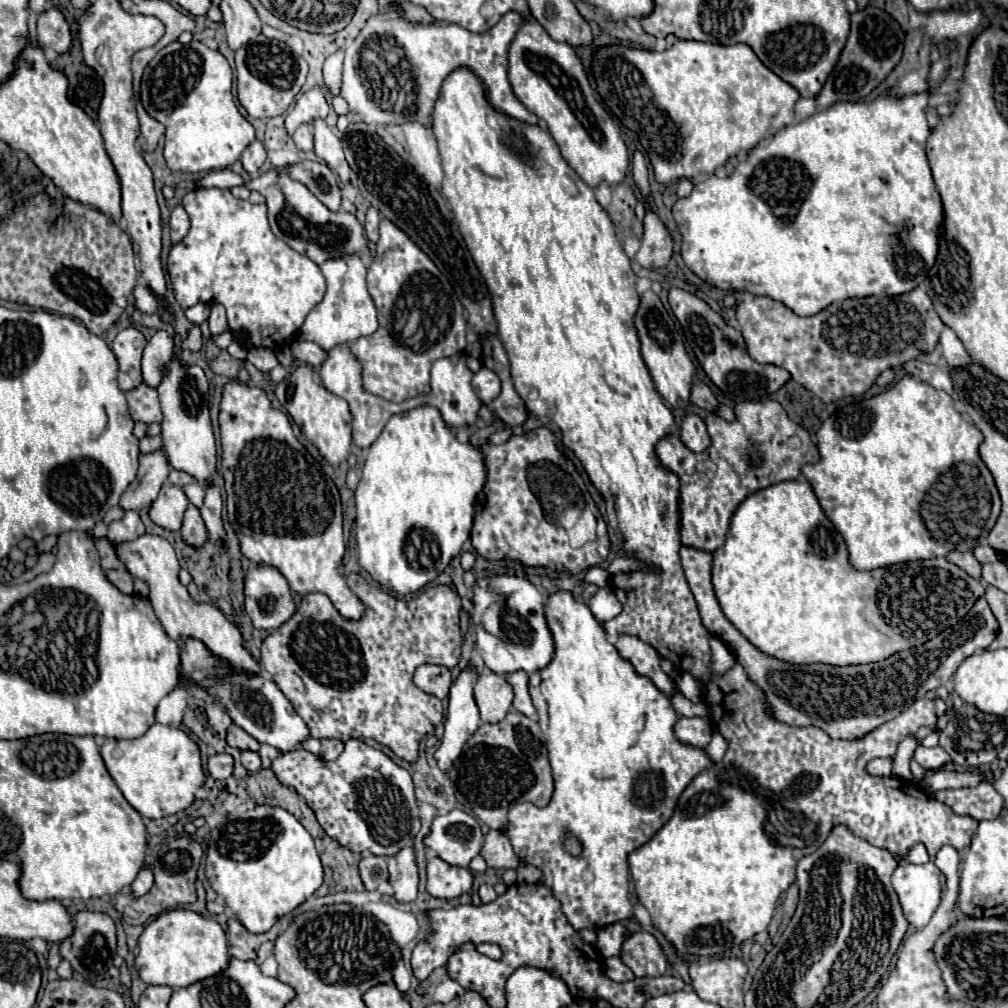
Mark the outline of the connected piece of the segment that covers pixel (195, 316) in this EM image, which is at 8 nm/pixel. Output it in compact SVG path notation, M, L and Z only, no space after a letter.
M198 303L185 311L187 319L194 324L202 324L210 315L210 305Z

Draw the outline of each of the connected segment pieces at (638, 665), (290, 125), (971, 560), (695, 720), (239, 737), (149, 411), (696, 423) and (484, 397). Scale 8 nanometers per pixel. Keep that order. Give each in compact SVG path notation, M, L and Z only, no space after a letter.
M623 633L623 635L617 637L615 647L617 647L619 655L625 661L629 661L639 675L649 677L653 681L653 685L659 691L663 691L667 697L671 695L671 691L677 689L677 685L673 683L673 679L661 671L661 667L659 667L661 657L657 655L657 651L651 645L647 645L645 641L641 641L635 635Z
M313 87L311 91L303 93L295 101L293 111L287 115L287 119L285 119L287 133L293 135L293 131L301 123L311 123L311 119L315 119L315 117L327 117L327 113L329 113L329 103L327 103L327 99L323 95L323 89L321 87Z
M951 551L949 555L947 555L947 561L951 561L953 565L957 565L957 567L961 567L965 573L969 573L971 577L975 577L975 579L981 579L981 565L979 565L979 561L975 559L975 555L971 553L971 551L965 551L965 553L961 553L961 551Z
M679 717L679 721L675 723L675 735L681 743L687 745L695 745L705 749L711 741L711 725L707 719L701 717Z
M231 725L229 727L229 735L227 735L227 743L231 747L237 747L241 751L259 751L259 741L255 737L251 737L247 731L243 731L239 725Z
M145 381L125 393L127 403L129 403L129 413L133 421L145 421L145 423L161 423L163 413L159 407L159 395L155 387L149 387Z
M687 415L679 425L679 439L695 453L705 451L711 445L711 437L701 417Z
M481 367L473 375L473 387L475 387L475 393L479 395L479 399L485 405L491 403L501 393L501 381L499 381L499 377L491 369L487 369L487 367Z

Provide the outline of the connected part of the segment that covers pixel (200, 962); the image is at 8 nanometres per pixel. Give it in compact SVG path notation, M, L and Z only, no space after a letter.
M173 909L149 923L139 937L139 955L135 959L135 967L147 985L181 989L223 973L229 967L229 961L229 941L215 919L205 919L191 909Z

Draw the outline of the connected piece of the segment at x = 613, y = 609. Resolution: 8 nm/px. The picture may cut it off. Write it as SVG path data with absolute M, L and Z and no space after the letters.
M599 589L595 595L591 595L587 605L599 623L613 619L621 611L621 603L617 601L617 597L611 589Z

